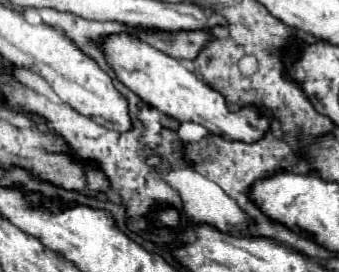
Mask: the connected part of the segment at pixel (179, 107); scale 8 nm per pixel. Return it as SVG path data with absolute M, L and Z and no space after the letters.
M117 32L109 36L101 36L97 44L101 46L105 60L113 68L117 80L121 80L129 90L133 90L145 104L165 112L167 116L179 122L185 120L197 122L213 134L241 142L255 142L269 128L269 116L261 116L259 110L253 106L229 110L225 98L219 92L211 90L189 66L149 46L133 32Z

